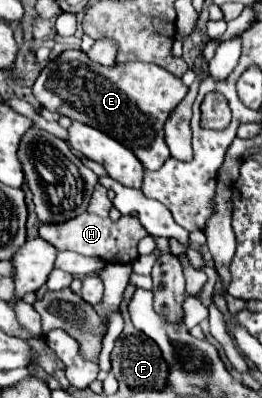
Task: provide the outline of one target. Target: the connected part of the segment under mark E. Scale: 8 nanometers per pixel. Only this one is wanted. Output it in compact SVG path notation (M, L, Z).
M66 49L42 69L32 93L44 109L82 121L122 141L142 161L144 169L154 171L170 157L162 125L168 113L186 97L188 87L170 71L152 63L116 63L102 67L90 61L84 51Z

